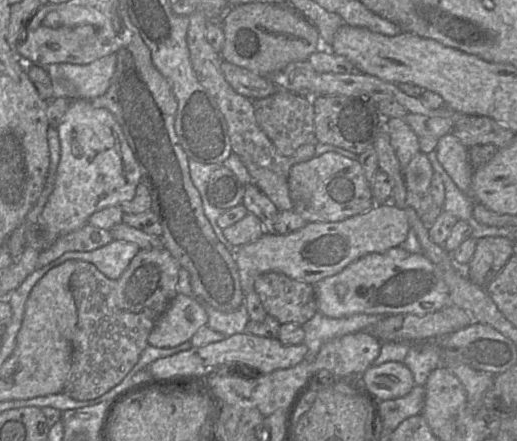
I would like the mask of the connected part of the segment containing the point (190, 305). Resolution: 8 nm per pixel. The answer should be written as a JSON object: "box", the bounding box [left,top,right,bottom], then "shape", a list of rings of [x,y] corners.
{"box":[148,293,208,348],"shape":[[[177,293],[157,320],[148,343],[158,348],[176,347],[190,340],[207,322],[208,315],[198,300]]]}

